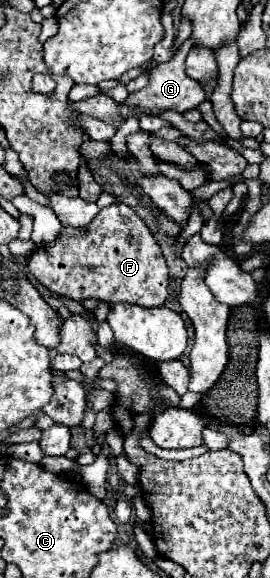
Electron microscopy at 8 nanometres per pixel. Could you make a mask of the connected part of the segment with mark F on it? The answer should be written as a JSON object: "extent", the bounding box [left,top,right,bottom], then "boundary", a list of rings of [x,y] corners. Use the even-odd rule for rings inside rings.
{"extent":[28,202,168,308],"boundary":[[[114,202],[112,206],[102,208],[98,216],[86,226],[84,236],[58,236],[52,244],[38,246],[38,250],[28,256],[28,268],[50,292],[76,302],[96,298],[104,302],[128,302],[150,308],[162,306],[168,296],[168,266],[162,248],[158,246],[148,226],[138,218],[138,214],[122,202]]]}

